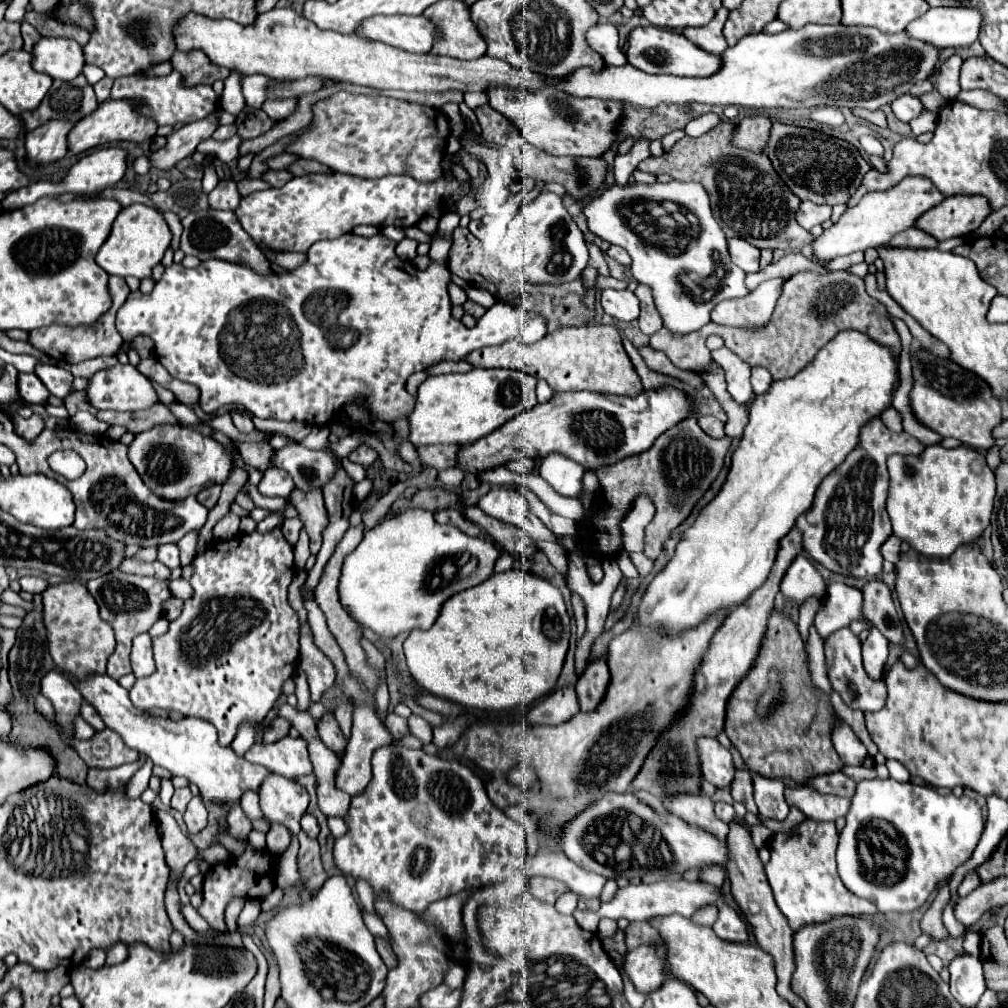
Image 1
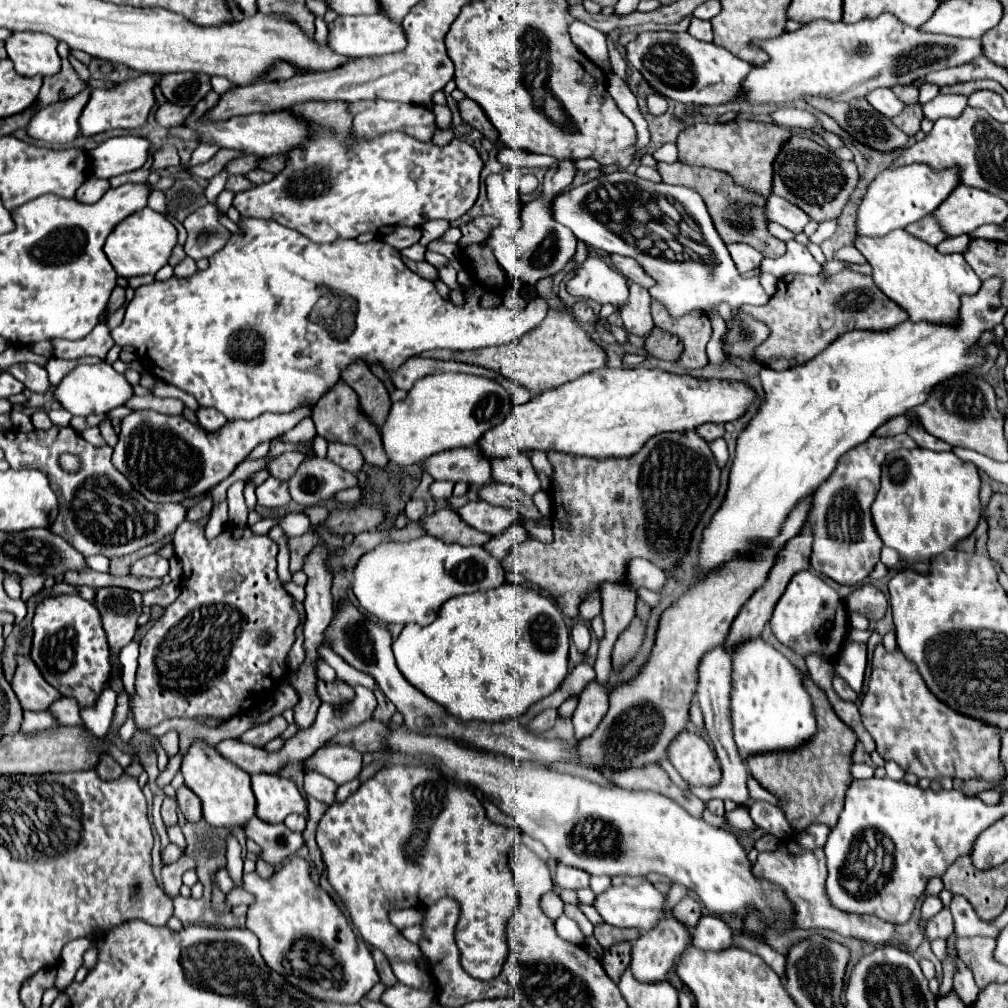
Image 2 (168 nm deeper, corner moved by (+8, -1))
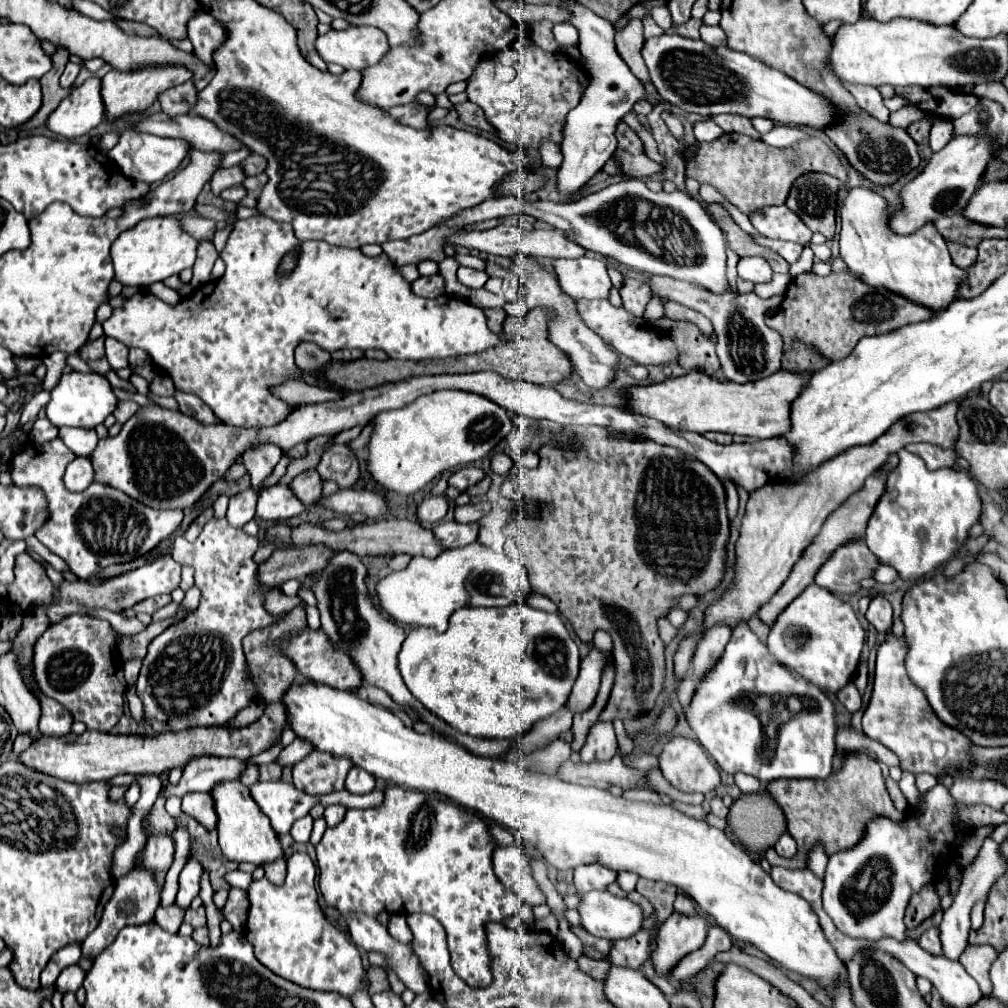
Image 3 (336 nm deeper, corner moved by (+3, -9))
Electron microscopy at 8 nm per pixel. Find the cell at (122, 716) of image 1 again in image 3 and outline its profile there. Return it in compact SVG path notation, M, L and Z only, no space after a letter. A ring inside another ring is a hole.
M227 780L227 782L217 784L213 788L211 796L215 800L215 808L219 814L219 824L217 824L219 846L223 850L223 856L227 856L227 860L251 862L255 866L263 866L263 864L275 862L277 858L283 856L281 842L279 842L275 830L271 828L269 818L255 804L247 786L243 786L237 780Z

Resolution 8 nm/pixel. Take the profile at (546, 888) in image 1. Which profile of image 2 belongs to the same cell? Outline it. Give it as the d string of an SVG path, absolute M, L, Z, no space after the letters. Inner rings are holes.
M558 864L556 868L556 884L560 888L568 888L568 890L588 888L588 880L590 880L590 874L586 874L584 870L564 866L564 864Z

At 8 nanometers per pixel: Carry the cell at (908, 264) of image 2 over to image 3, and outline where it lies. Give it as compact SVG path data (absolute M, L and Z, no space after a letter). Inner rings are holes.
M863 186L849 188L841 204L841 258L849 270L853 266L865 284L889 288L933 310L947 308L957 298L959 282L965 280L967 274L953 264L947 244L933 222L903 236L887 226L891 216L893 212L887 210L887 200L881 194Z

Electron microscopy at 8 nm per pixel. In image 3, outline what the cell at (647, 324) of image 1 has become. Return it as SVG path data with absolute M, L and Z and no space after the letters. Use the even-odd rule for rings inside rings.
M625 276L623 278L623 286L621 286L619 292L621 292L621 298L623 298L623 308L629 310L633 316L641 318L647 302L651 300L649 284Z

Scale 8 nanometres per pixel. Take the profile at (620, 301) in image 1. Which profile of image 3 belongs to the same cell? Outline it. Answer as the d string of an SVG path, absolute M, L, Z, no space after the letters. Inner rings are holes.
M553 258L551 260L559 286L565 294L573 300L595 300L595 298L609 298L611 280L607 276L607 268L603 260L597 258Z

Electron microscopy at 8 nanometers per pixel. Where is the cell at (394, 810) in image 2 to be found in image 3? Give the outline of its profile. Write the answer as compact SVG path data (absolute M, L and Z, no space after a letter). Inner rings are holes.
M401 786L387 788L387 798L379 808L371 810L347 810L339 826L327 828L321 842L317 844L317 864L319 864L319 888L329 906L335 906L349 924L349 934L355 946L365 950L377 950L389 956L389 962L403 984L415 992L429 990L429 975L419 964L410 944L397 942L389 932L375 932L375 914L405 910L405 912L425 912L435 916L445 932L451 952L451 966L469 986L489 986L493 976L487 956L487 922L501 922L517 914L525 902L511 890L507 890L493 872L491 856L495 842L489 834L487 822L479 816L455 806L437 794L425 794L407 790Z

